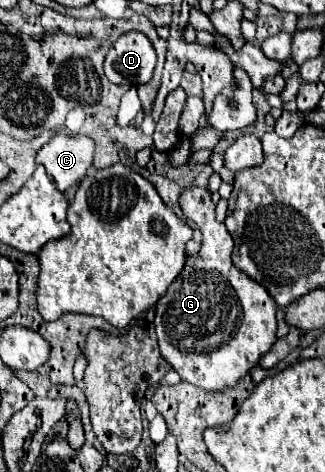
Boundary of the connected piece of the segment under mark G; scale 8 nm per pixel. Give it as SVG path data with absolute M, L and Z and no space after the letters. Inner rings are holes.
M184 189L178 203L184 217L200 227L204 239L198 255L186 259L182 273L156 303L158 345L184 381L204 391L220 391L238 385L276 343L276 301L258 281L232 265L234 241L226 225L216 221L210 189Z

